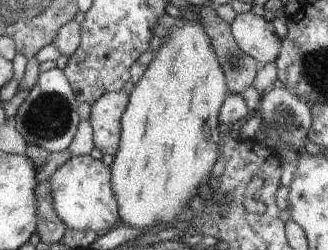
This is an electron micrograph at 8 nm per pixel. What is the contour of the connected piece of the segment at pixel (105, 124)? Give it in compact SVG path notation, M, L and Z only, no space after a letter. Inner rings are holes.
M126 91L107 92L91 107L89 123L93 128L93 145L102 154L114 156L122 136L122 118L130 96Z

